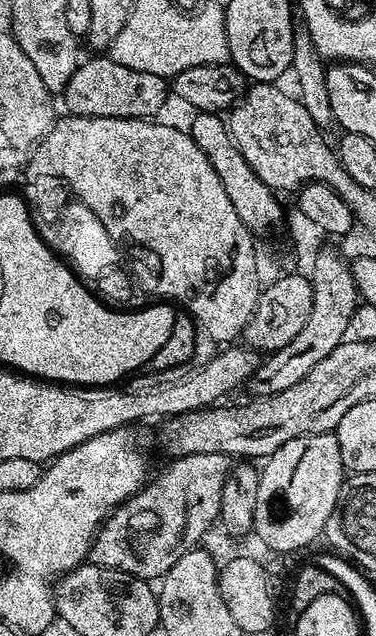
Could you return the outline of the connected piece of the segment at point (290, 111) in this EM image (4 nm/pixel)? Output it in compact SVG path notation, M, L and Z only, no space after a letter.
M275 83L252 84L235 102L226 123L235 146L245 155L245 163L271 189L283 194L290 189L298 191L310 181L325 181L339 193L355 197L355 183L341 167L338 152L327 146L324 130L319 129L300 99L285 95Z

